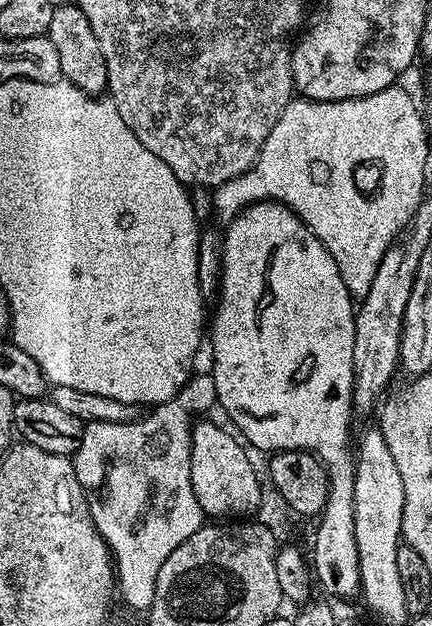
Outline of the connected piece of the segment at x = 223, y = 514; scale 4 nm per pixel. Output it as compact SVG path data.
M202 418L202 420L198 423L196 421L193 423L191 427L191 456L190 456L190 472L191 472L191 486L194 490L195 497L198 498L199 506L203 509L205 515L214 517L214 518L244 518L246 514L250 514L256 511L261 502L262 502L262 486L258 480L258 476L256 474L256 470L252 464L252 460L249 454L246 452L247 447L229 430L224 430L222 427L208 421L204 420L208 418Z

